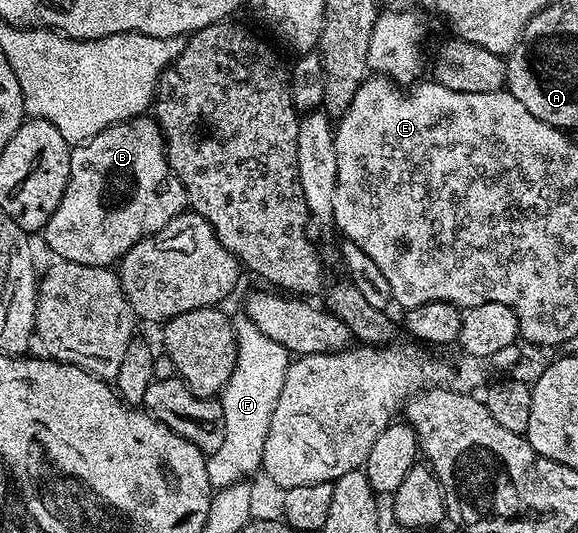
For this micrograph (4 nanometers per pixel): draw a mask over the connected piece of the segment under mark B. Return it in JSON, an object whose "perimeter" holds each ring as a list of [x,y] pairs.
{"perimeter":[[[142,115],[131,121],[108,125],[102,133],[89,141],[80,142],[70,152],[69,182],[55,215],[51,215],[45,225],[43,236],[54,258],[80,265],[109,267],[120,262],[133,245],[167,227],[171,219],[186,212],[186,209],[185,185],[169,168],[161,126],[152,116]]]}

